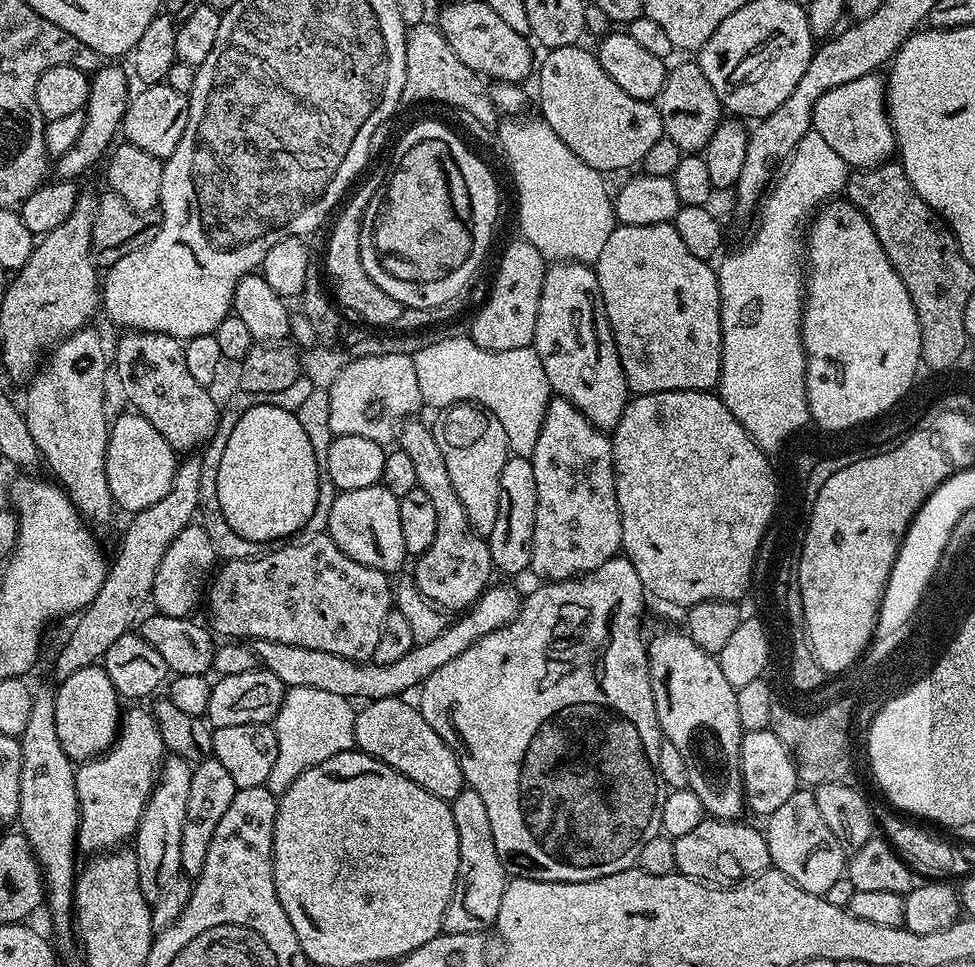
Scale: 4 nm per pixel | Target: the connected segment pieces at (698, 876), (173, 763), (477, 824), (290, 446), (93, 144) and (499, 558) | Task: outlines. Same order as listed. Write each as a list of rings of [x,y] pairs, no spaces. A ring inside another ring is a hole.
[[[706,818],[705,820],[703,820],[703,822],[701,824],[699,824],[698,826],[694,826],[694,830],[690,830],[690,834],[682,834],[681,836],[675,837],[675,839],[674,839],[674,862],[676,863],[676,872],[679,873],[679,875],[681,875],[681,876],[690,877],[691,880],[699,880],[701,882],[707,882],[713,886],[731,886],[734,884],[739,884],[741,880],[750,880],[750,879],[752,879],[753,876],[757,876],[758,874],[762,874],[763,872],[769,871],[770,865],[772,863],[772,859],[770,858],[770,850],[768,849],[767,835],[765,835],[765,833],[763,831],[761,831],[761,829],[759,832],[758,829],[751,828],[751,826],[748,824],[740,824],[740,823],[744,823],[744,822],[737,822],[736,820],[717,820],[715,818]]]
[[[172,754],[165,759],[136,827],[134,851],[138,862],[138,886],[142,886],[142,894],[149,902],[159,900],[164,890],[182,875],[182,826],[186,822],[186,806],[190,803],[192,769],[193,765],[178,755]]]
[[[465,787],[464,792],[450,803],[454,827],[458,830],[458,874],[444,915],[443,931],[454,934],[487,933],[498,918],[498,906],[502,906],[502,894],[508,885],[510,872],[504,867],[502,858],[498,858],[498,846],[494,846],[490,817],[482,797],[473,788]]]
[[[276,402],[253,404],[228,433],[222,466],[218,466],[216,503],[224,515],[224,524],[233,528],[241,541],[284,542],[311,522],[320,500],[322,477],[315,464],[314,448],[295,411],[287,412]]]
[[[102,66],[91,77],[88,85],[88,103],[83,111],[82,134],[78,138],[78,142],[74,146],[70,146],[70,150],[66,150],[66,154],[62,154],[54,164],[54,172],[59,179],[75,181],[76,176],[90,171],[100,158],[102,160],[113,147],[114,141],[117,139],[115,136],[118,136],[121,131],[130,99],[130,91],[128,92],[130,76],[125,69],[124,72],[120,68]]]
[[[509,455],[506,466],[502,466],[500,475],[500,493],[498,494],[498,518],[494,530],[487,536],[492,567],[497,573],[505,572],[516,576],[519,572],[527,573],[532,563],[532,543],[534,542],[534,518],[538,510],[538,485],[534,483],[534,466],[527,456]]]

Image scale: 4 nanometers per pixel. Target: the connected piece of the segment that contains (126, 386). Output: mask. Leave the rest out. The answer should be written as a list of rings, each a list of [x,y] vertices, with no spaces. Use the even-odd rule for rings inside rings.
[[[128,330],[114,348],[114,376],[120,379],[120,388],[131,407],[166,438],[173,450],[207,445],[221,427],[216,400],[203,384],[194,382],[186,370],[184,344],[161,332]]]

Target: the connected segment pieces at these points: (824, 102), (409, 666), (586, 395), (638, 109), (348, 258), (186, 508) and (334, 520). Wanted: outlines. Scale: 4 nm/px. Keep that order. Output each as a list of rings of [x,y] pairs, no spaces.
[[[873,74],[854,78],[854,82],[846,82],[846,86],[822,94],[812,111],[812,127],[826,138],[834,154],[853,169],[875,168],[885,163],[891,157],[888,155],[897,151],[896,135],[886,107],[885,77]]]
[[[508,584],[489,587],[480,595],[470,608],[453,619],[440,634],[430,642],[410,650],[398,662],[390,664],[374,664],[342,658],[338,654],[326,654],[326,650],[310,650],[306,646],[290,646],[286,642],[270,642],[269,640],[252,640],[250,647],[256,655],[259,667],[265,672],[274,674],[284,683],[285,689],[313,688],[327,690],[329,694],[338,694],[349,698],[364,696],[365,701],[381,700],[387,696],[403,697],[404,692],[415,689],[424,683],[434,670],[446,666],[446,662],[458,658],[462,650],[470,650],[478,638],[486,638],[486,634],[494,634],[502,626],[506,626],[520,612],[521,593],[516,593]]]
[[[572,260],[547,265],[542,282],[542,298],[538,298],[538,322],[534,322],[534,338],[530,348],[536,351],[540,359],[539,371],[546,374],[548,385],[555,395],[566,398],[595,428],[614,430],[618,426],[630,399],[630,389],[618,358],[610,322],[606,318],[595,267],[576,264]]]
[[[571,44],[554,48],[543,53],[544,61],[539,61],[538,76],[540,72],[540,112],[539,115],[558,134],[586,166],[596,168],[601,174],[620,172],[623,168],[632,168],[639,165],[650,154],[650,146],[664,136],[664,127],[660,117],[660,109],[653,101],[630,98],[606,70],[598,62],[595,51],[587,52],[580,44]]]
[[[368,180],[356,193],[353,191],[347,197],[347,200],[349,199],[348,205],[346,205],[346,200],[343,207],[339,209],[339,212],[341,211],[340,217],[337,218],[336,225],[333,226],[332,233],[328,236],[328,249],[324,252],[324,266],[322,265],[322,268],[327,279],[328,276],[332,279],[333,289],[331,288],[331,291],[334,293],[335,303],[341,309],[349,308],[354,315],[361,316],[368,324],[392,324],[399,318],[400,312],[402,313],[402,306],[398,302],[394,302],[394,298],[390,294],[386,294],[386,290],[376,286],[370,278],[370,274],[366,274],[360,253],[360,235],[364,229],[364,211],[368,209],[368,204],[377,190],[378,184]]]
[[[193,458],[177,463],[174,482],[170,490],[154,506],[135,513],[120,540],[120,549],[116,557],[111,557],[108,565],[108,577],[102,582],[102,590],[90,602],[83,612],[75,617],[76,625],[65,640],[56,656],[57,681],[78,674],[78,670],[93,667],[103,661],[106,650],[113,642],[118,642],[122,634],[133,631],[134,625],[141,619],[144,607],[152,600],[152,581],[156,568],[168,543],[179,534],[187,524],[193,523],[200,508],[200,487],[202,486],[202,466],[199,459]]]
[[[383,483],[366,486],[362,490],[340,492],[337,497],[328,508],[327,535],[347,556],[354,558],[354,562],[362,562],[362,566],[377,568],[389,574],[399,573],[399,568],[406,561],[402,518],[398,518],[400,497],[385,488]]]

